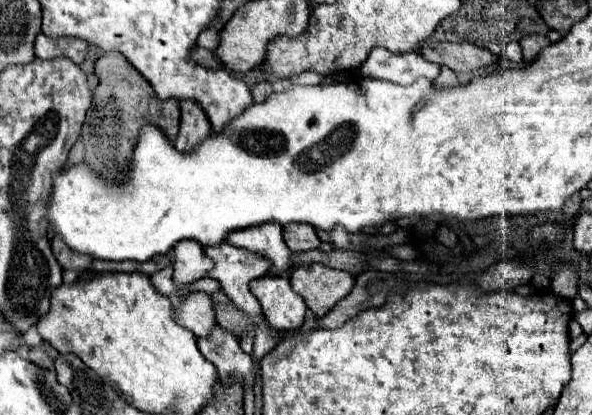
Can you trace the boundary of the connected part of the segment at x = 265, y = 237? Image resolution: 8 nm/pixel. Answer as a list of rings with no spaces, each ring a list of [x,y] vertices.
[[[255,225],[253,229],[237,229],[237,233],[229,233],[227,241],[235,247],[245,247],[255,255],[269,257],[273,261],[271,273],[281,275],[291,267],[291,251],[283,241],[283,227],[273,225]]]

